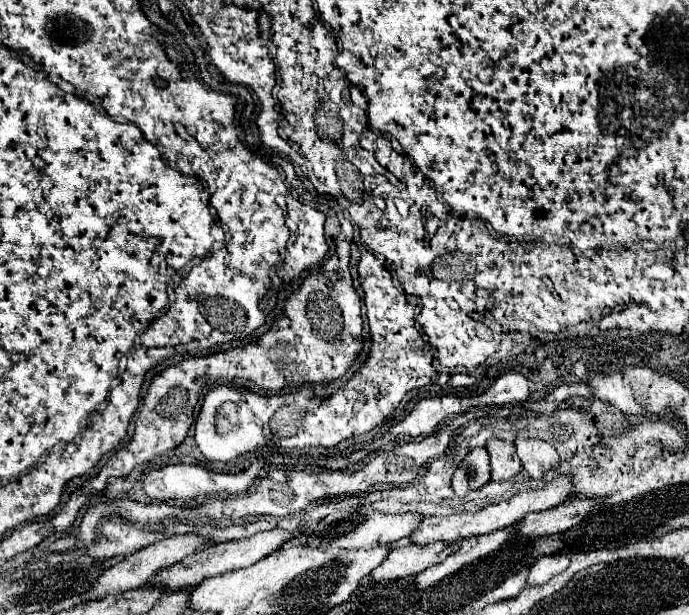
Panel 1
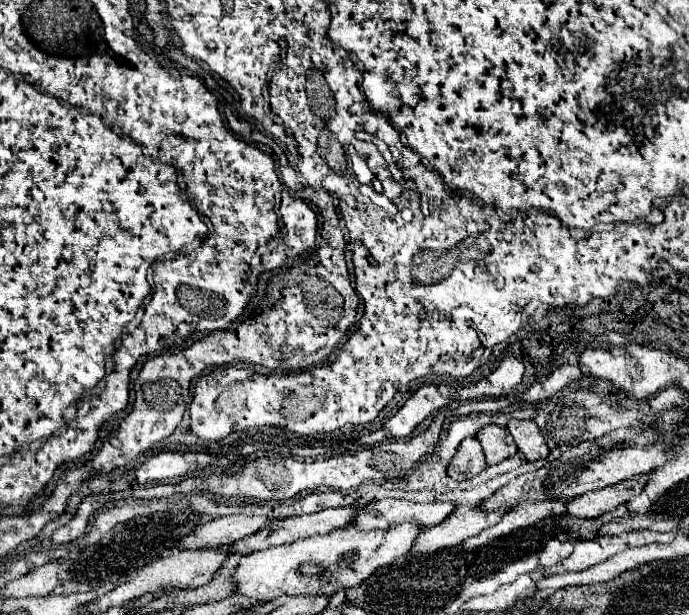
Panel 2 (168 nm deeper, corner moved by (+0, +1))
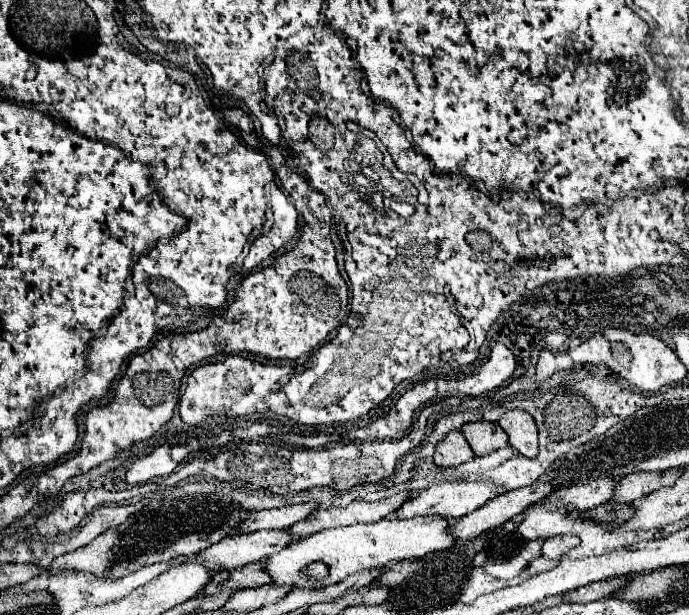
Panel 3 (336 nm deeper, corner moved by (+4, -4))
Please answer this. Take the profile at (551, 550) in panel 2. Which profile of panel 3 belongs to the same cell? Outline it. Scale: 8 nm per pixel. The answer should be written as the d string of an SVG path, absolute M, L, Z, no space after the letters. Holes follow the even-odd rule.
M557 535L543 541L543 555L549 559L559 559L563 553L579 545L579 537L575 535Z

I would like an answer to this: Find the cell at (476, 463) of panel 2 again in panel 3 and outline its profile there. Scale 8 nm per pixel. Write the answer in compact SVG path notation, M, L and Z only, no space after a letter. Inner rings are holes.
M451 431L435 445L435 463L439 467L455 467L473 459L473 451L461 431Z

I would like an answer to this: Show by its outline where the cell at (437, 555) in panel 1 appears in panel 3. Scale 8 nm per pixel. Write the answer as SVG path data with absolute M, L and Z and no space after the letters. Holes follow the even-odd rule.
M535 481L533 485L519 487L513 491L505 491L501 495L497 495L495 499L491 499L489 503L485 503L485 507L479 507L477 511L455 521L451 525L453 527L451 533L461 541L475 539L475 537L483 535L485 531L495 529L495 527L503 525L505 521L513 519L515 515L523 513L529 505L537 503L543 497L549 497L551 493L553 493L553 487L549 483L541 483L541 481Z

